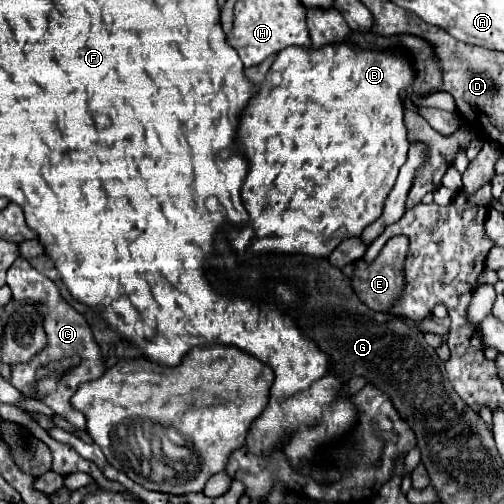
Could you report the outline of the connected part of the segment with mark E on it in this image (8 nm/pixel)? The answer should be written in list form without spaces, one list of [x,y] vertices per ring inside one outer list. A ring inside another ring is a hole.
[[[393,236],[391,240],[387,240],[387,244],[383,246],[383,250],[379,252],[379,256],[375,258],[373,264],[365,264],[363,260],[357,262],[355,272],[351,276],[353,288],[355,288],[357,296],[371,310],[389,312],[389,308],[397,302],[397,298],[401,298],[401,290],[405,288],[405,258],[407,258],[407,252],[409,252],[409,238],[407,236]]]

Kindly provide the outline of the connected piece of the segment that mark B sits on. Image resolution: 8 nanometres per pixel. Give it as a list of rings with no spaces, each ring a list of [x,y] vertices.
[[[345,42],[325,44],[321,48],[289,46],[277,54],[275,62],[271,64],[271,68],[267,72],[265,82],[259,84],[255,98],[245,108],[241,122],[239,122],[239,130],[237,130],[235,150],[245,154],[251,162],[251,168],[249,168],[249,174],[247,174],[245,186],[243,186],[243,202],[245,202],[245,208],[251,216],[249,226],[247,228],[231,228],[227,232],[233,249],[238,255],[238,262],[248,260],[253,255],[285,255],[293,254],[293,252],[325,258],[333,252],[333,248],[341,240],[351,238],[351,236],[359,236],[365,226],[369,226],[373,220],[377,220],[381,216],[383,204],[385,204],[385,200],[387,200],[387,196],[389,196],[389,192],[397,180],[399,168],[407,160],[407,150],[409,150],[407,128],[403,122],[405,106],[403,106],[401,92],[405,92],[407,88],[413,86],[413,64],[409,64],[409,56],[403,56],[403,54],[405,52],[393,52],[391,48],[389,48],[389,52],[381,52],[379,48],[365,52],[359,46],[349,46]]]

